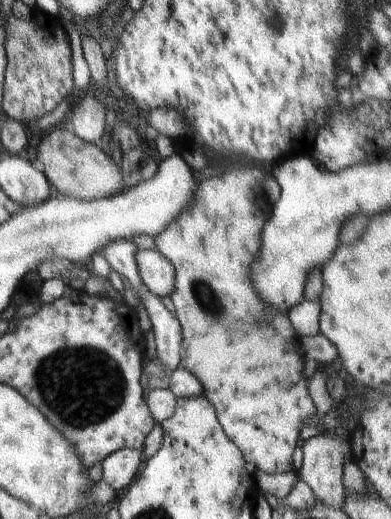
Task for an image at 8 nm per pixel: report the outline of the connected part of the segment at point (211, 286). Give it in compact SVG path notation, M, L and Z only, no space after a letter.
M232 166L227 172L223 173L221 178L213 177L209 180L207 178L201 180L196 190L196 202L187 211L183 211L177 217L177 220L174 220L162 233L159 233L154 240L158 251L163 253L169 259L169 262L173 263L176 270L176 287L170 297L176 308L175 317L182 326L182 343L180 346L185 351L185 354L180 357L178 368L188 370L197 378L202 386L202 395L213 405L219 424L229 440L232 440L233 444L243 453L246 462L253 462L257 470L266 473L286 473L292 469L292 456L297 447L299 432L307 424L307 420L319 421L321 419L319 419L315 403L308 391L310 378L306 375L305 358L296 349L297 334L295 329L288 319L288 315L284 316L281 311L262 301L262 298L254 289L252 276L250 275L250 267L260 258L263 227L272 214L272 204L265 200L265 194L261 196L261 192L264 191L264 180L267 173L268 171L264 172L263 169L258 169L257 166L252 166L251 169L239 169Z

